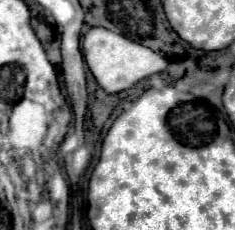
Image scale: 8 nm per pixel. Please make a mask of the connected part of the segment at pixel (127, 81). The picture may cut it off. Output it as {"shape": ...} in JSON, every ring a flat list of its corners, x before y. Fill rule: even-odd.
{"shape":[[89,28,87,34,83,36,83,44,81,46,83,46,85,62,87,62,89,70,93,72,97,84,109,94,117,94,117,92,129,90,139,80,143,80,147,76,153,76,153,74,159,74,159,72,163,72,167,68,167,60,161,54,153,52,147,46,141,46,141,44,129,40,123,34,111,32,107,28]]}

